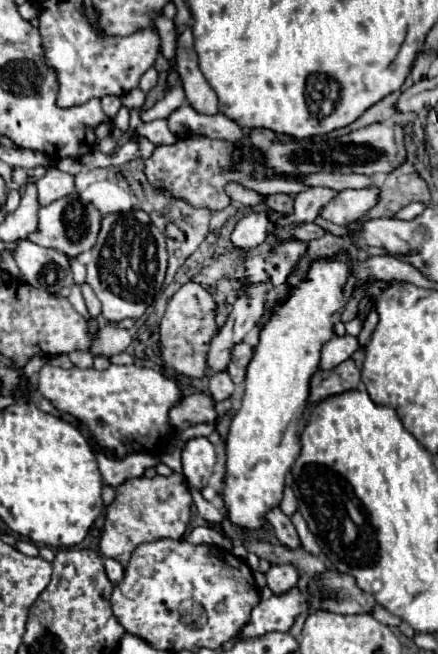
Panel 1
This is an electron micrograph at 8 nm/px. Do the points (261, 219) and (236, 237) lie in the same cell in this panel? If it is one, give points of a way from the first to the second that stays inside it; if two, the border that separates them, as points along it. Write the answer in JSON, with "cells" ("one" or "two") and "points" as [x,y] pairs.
{"cells":"one","points":[[255,226]]}

